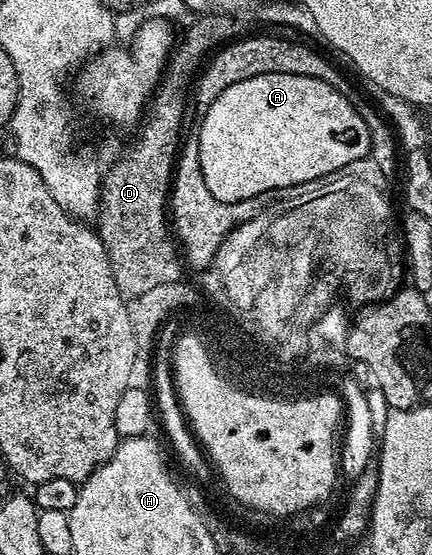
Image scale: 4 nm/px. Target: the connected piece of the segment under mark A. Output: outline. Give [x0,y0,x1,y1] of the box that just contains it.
[196,75,370,203]

